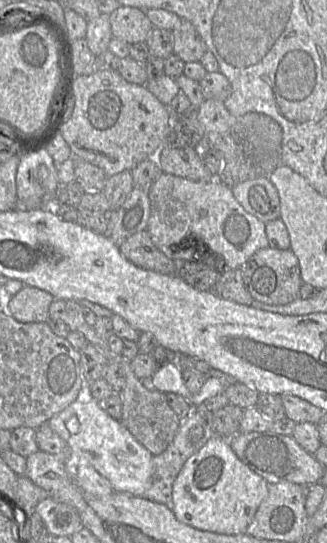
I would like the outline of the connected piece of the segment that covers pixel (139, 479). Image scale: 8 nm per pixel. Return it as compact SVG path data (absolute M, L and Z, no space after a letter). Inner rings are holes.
M82 396L47 422L71 450L72 463L85 461L110 483L115 492L143 497L152 483L152 454L127 428L115 420L91 396Z

